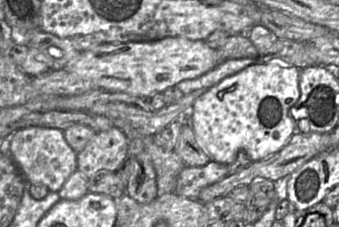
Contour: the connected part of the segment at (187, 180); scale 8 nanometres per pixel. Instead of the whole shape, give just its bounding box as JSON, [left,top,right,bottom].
[176,160,229,199]

